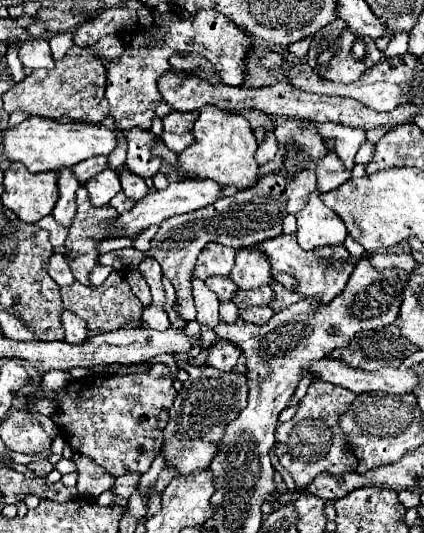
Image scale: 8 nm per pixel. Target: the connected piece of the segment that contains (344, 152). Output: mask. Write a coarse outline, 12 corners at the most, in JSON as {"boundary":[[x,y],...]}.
{"boundary":[[316,124],[322,138],[336,140],[336,156],[346,170],[366,140],[362,128]]}

